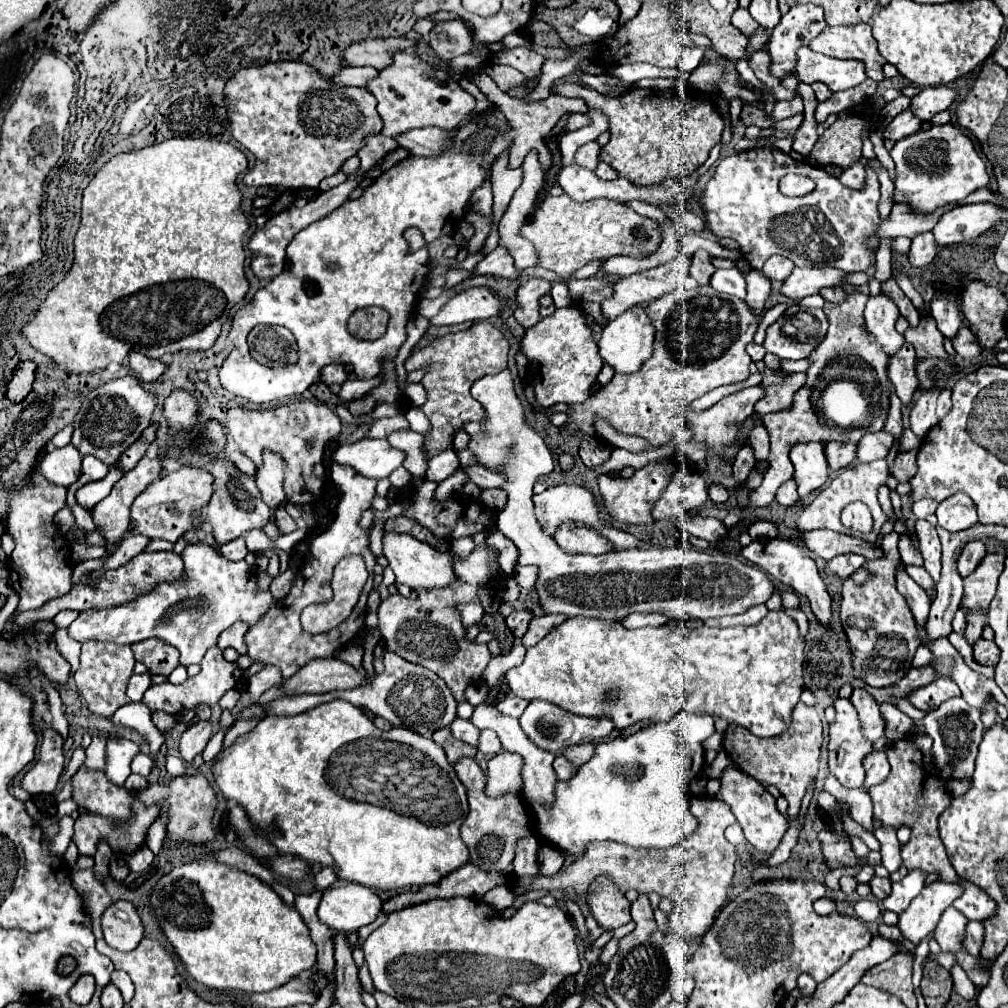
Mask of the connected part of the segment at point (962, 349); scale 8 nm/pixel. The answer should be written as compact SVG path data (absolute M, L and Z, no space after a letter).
M961 327L961 329L959 329L959 335L955 337L953 347L955 347L955 351L957 351L957 355L959 355L961 359L973 359L973 357L981 355L981 351L983 351L983 347L979 345L977 337L975 337L973 331L967 329L967 327Z

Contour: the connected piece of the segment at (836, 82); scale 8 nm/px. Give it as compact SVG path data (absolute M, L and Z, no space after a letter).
M809 47L799 49L797 53L797 75L803 83L825 83L833 93L851 89L867 79L865 65L853 59L835 59L811 51Z

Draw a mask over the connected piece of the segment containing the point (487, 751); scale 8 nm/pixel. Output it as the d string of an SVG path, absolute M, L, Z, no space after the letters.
M481 731L477 749L479 749L483 755L487 755L487 757L493 757L493 755L501 753L501 749L503 749L503 747L501 747L501 741L499 741L497 733L491 733L491 731Z

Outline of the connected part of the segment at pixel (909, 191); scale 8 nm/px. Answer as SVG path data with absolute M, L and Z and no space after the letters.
M933 125L929 131L913 133L895 143L891 157L897 165L895 203L905 201L917 213L931 213L941 205L965 199L989 183L987 167L973 141L957 125Z

